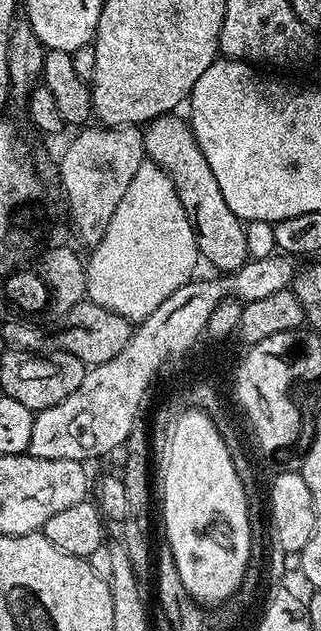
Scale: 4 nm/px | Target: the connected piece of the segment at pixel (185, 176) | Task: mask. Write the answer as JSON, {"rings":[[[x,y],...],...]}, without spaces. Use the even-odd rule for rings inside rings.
{"rings":[[[174,113],[162,114],[160,118],[146,123],[143,130],[143,153],[163,169],[169,180],[173,180],[181,208],[185,208],[195,230],[195,242],[199,245],[202,261],[219,270],[237,272],[249,261],[245,223],[237,217],[233,208],[229,208],[229,204],[225,204],[225,196],[213,176],[213,168],[209,168],[209,160],[205,160],[190,125],[184,119],[182,122],[175,117],[179,116]]]}

